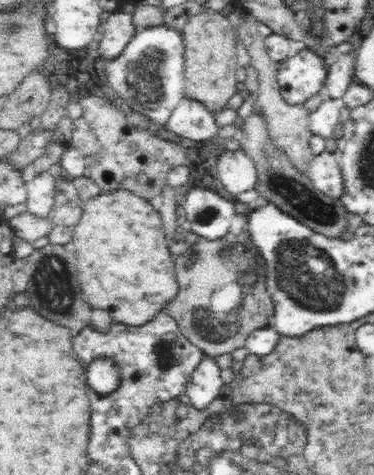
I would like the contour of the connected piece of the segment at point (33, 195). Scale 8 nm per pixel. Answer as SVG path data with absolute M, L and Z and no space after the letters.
M38 170L38 175L25 183L28 192L26 198L27 210L41 217L46 216L46 212L51 210L54 203L54 182L57 179L58 176L52 174L50 170Z

